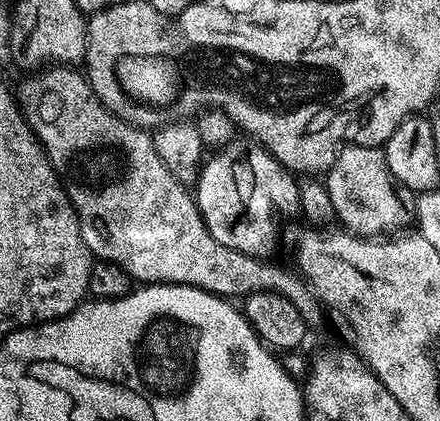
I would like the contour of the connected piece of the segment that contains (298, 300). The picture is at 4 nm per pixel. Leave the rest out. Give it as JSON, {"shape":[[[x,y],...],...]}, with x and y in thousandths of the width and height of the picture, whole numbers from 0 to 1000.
{"shape":[[[105,157],[93,169],[70,169],[59,176],[68,181],[43,195],[41,209],[36,200],[36,235],[59,297],[77,314],[114,378],[114,392],[141,430],[141,447],[177,511],[186,563],[207,601],[220,615],[282,632],[298,667],[325,677],[425,675],[507,708],[557,708],[593,694],[625,694],[655,708],[655,717],[682,736],[682,755],[691,755],[698,781],[714,784],[736,751],[720,703],[702,682],[666,644],[648,646],[598,613],[566,608],[491,575],[455,508],[434,449],[407,432],[382,394],[373,394],[364,366],[355,361],[348,321],[330,302],[293,295],[248,266],[218,233],[193,178],[168,169],[177,166],[159,157]]]}

